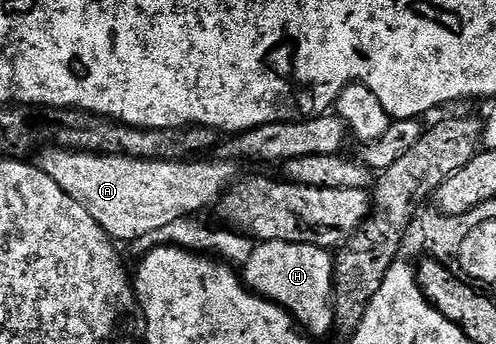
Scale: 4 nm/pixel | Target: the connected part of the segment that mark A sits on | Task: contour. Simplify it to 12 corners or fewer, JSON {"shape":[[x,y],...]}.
{"shape":[[58,146],[37,166],[116,242],[194,217],[236,179],[220,158]]}

